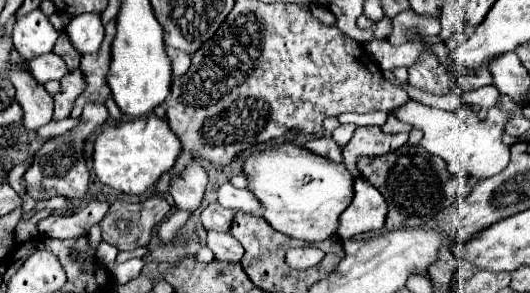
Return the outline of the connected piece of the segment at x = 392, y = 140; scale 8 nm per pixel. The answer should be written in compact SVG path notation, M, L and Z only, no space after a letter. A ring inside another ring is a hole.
M359 127L353 139L343 147L343 163L353 177L359 177L359 169L355 165L359 157L379 157L383 153L391 153L405 145L407 139L407 133L385 135L379 127Z

